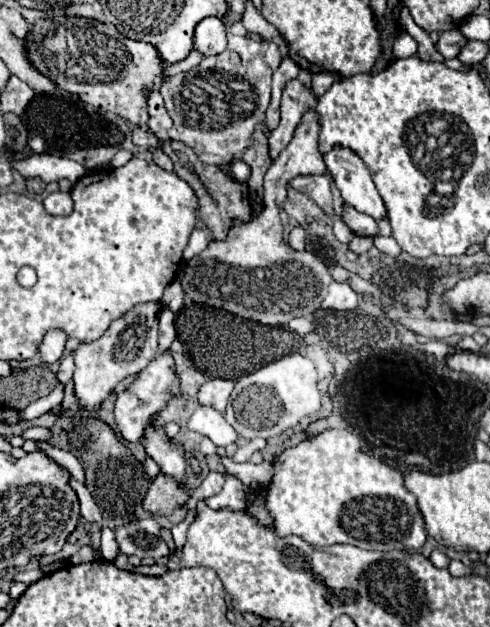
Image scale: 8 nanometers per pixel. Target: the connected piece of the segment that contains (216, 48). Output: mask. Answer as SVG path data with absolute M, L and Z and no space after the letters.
M204 18L194 32L194 50L202 56L220 54L226 48L226 28L220 18Z

